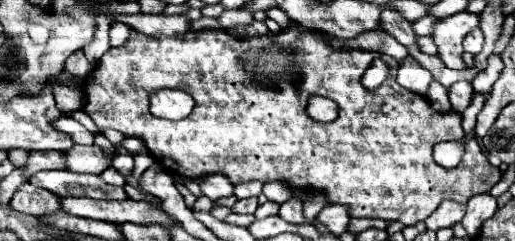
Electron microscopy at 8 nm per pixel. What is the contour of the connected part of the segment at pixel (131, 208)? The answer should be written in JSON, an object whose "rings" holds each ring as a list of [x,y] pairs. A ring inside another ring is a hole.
{"rings":[[[62,197],[62,211],[88,219],[102,219],[112,223],[140,223],[140,225],[172,225],[172,219],[156,205],[144,201],[96,201],[86,197]]]}

